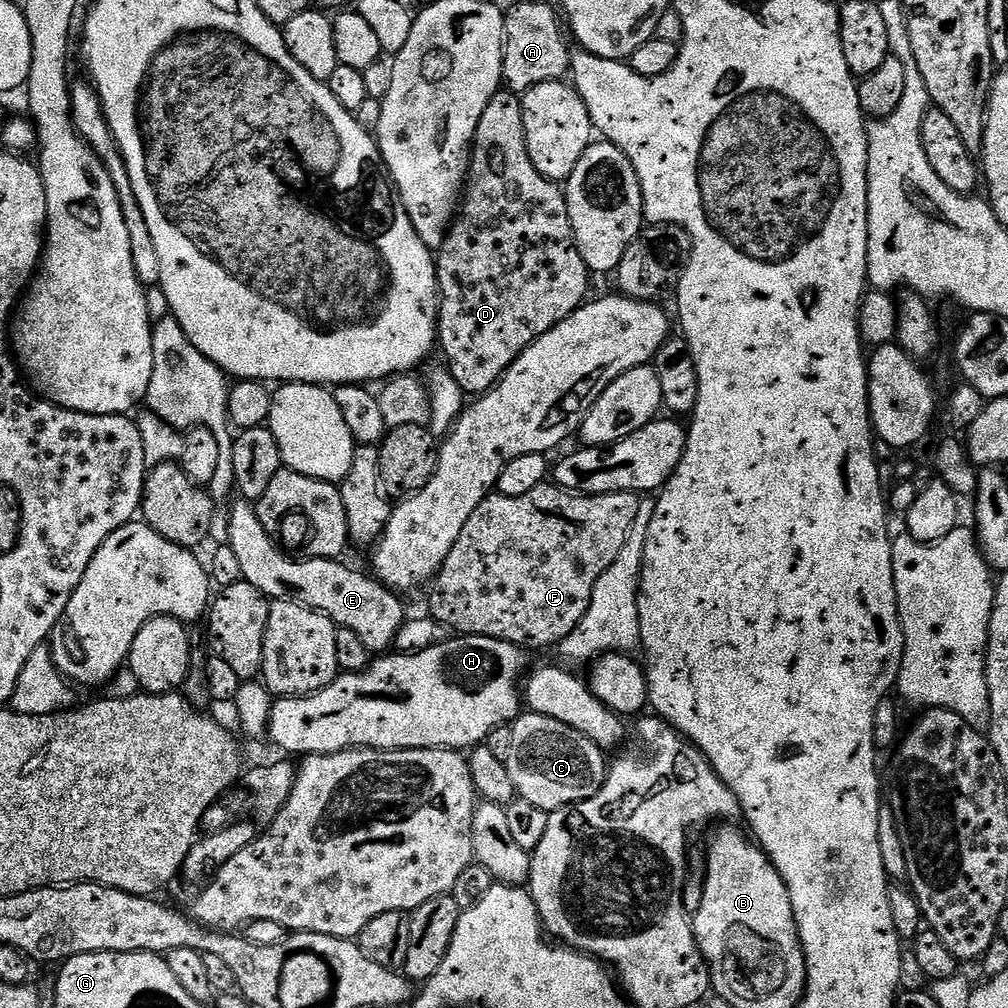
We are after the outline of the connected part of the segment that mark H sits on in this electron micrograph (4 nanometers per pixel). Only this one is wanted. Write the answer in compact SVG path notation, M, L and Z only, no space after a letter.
M463 634L453 635L418 654L384 654L373 659L363 672L337 675L334 683L320 692L277 699L269 714L267 735L284 751L281 753L297 752L300 758L325 756L348 748L471 750L485 743L493 728L505 727L521 715L522 677L528 664L524 656L525 649L505 640Z

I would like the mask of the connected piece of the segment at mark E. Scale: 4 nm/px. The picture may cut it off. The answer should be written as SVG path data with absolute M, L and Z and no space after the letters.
M240 498L228 512L229 536L227 544L234 550L242 566L244 580L267 596L269 601L289 600L328 616L337 628L354 630L369 654L384 654L395 645L396 635L404 625L404 604L393 589L380 583L375 575L356 568L347 568L339 559L314 560L289 554L261 528L255 507Z

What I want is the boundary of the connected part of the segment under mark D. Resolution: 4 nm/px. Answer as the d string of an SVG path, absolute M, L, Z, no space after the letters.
M501 90L486 106L486 110L476 127L476 136L472 139L466 187L462 192L462 203L459 205L458 215L453 219L452 227L448 229L448 236L435 253L434 259L436 261L436 286L438 289L438 348L439 351L444 351L444 356L448 359L446 370L466 394L489 392L499 382L505 370L535 340L542 338L542 334L546 334L554 326L558 326L558 322L562 322L576 308L585 303L586 297L589 295L587 292L590 273L586 262L582 262L582 254L576 248L576 239L572 237L572 223L568 217L568 198L565 189L557 181L547 180L536 169L534 162L530 162L530 154L526 150L526 138L524 137L524 105L517 93Z

